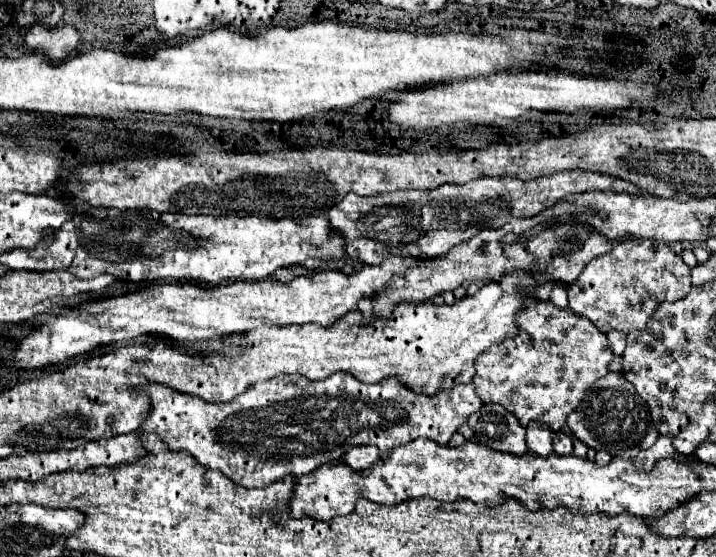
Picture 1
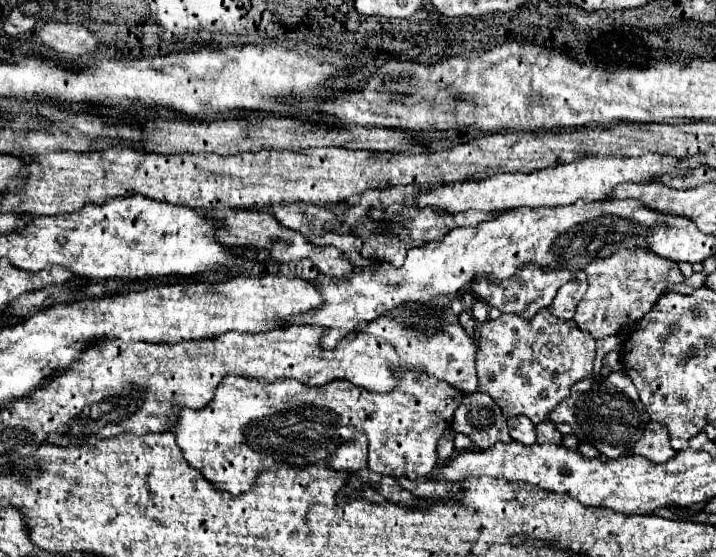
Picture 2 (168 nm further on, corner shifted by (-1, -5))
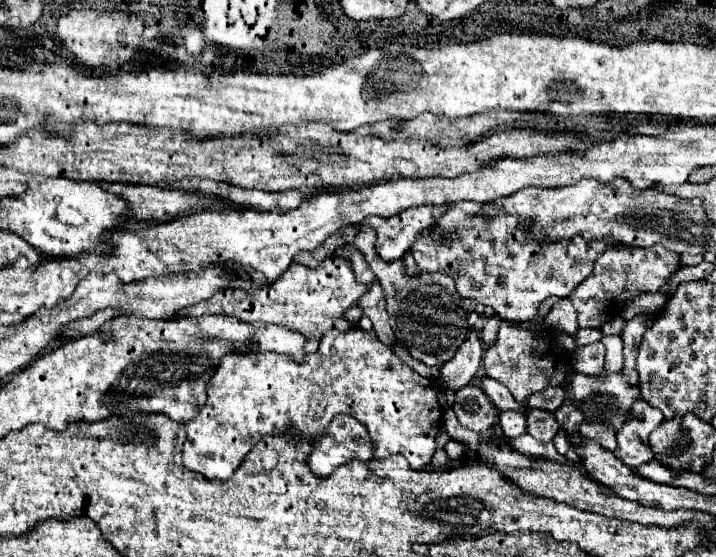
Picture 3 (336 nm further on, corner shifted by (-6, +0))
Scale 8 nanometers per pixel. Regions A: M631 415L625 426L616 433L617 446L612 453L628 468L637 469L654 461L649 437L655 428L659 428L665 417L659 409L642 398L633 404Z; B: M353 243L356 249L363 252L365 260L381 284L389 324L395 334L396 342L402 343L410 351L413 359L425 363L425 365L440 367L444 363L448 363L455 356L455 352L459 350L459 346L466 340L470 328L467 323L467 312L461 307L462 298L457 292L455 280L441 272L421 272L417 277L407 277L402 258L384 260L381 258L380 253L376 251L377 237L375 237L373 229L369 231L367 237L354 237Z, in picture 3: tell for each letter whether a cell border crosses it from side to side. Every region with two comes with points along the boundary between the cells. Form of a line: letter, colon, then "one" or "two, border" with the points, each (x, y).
A: one
B: one

